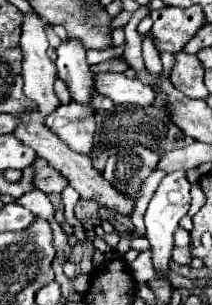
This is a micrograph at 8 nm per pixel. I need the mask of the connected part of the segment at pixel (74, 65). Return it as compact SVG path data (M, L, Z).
M66 40L56 48L56 68L58 78L66 82L72 92L72 102L80 102L82 106L92 106L92 90L94 78L90 72L90 64L86 62L86 50L78 40Z

